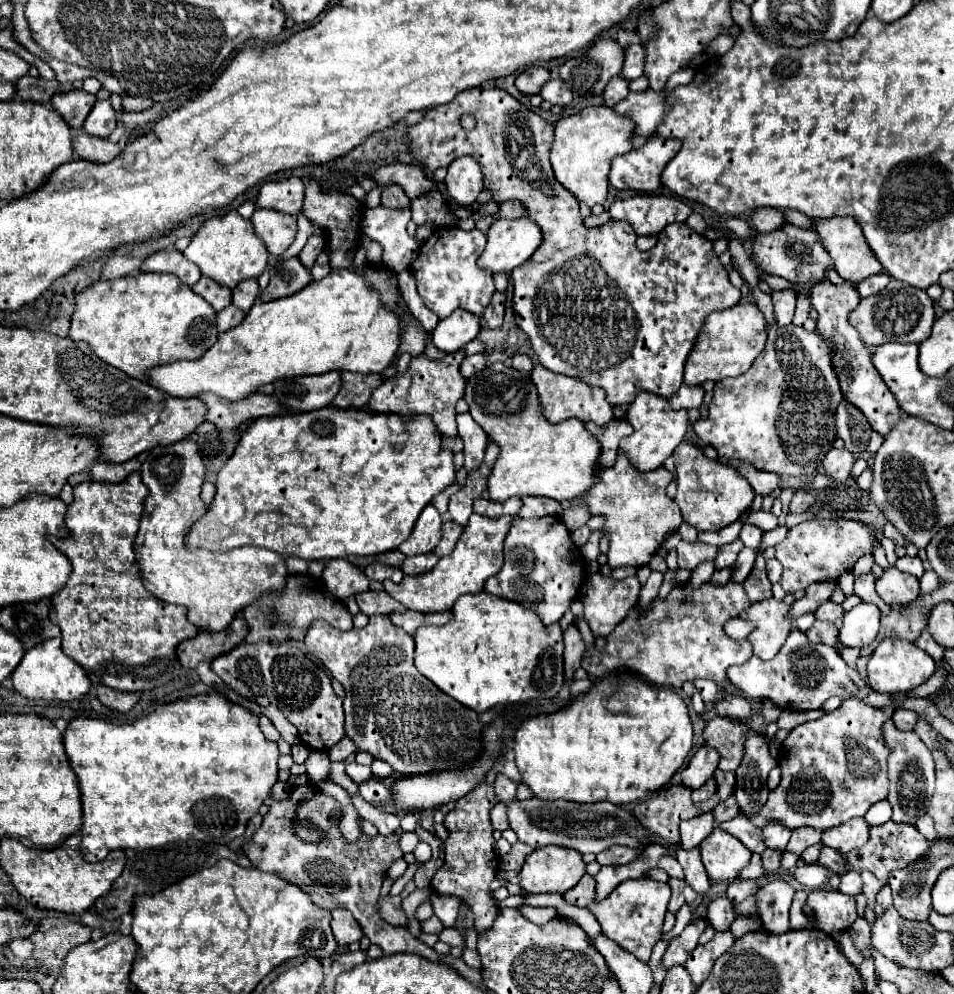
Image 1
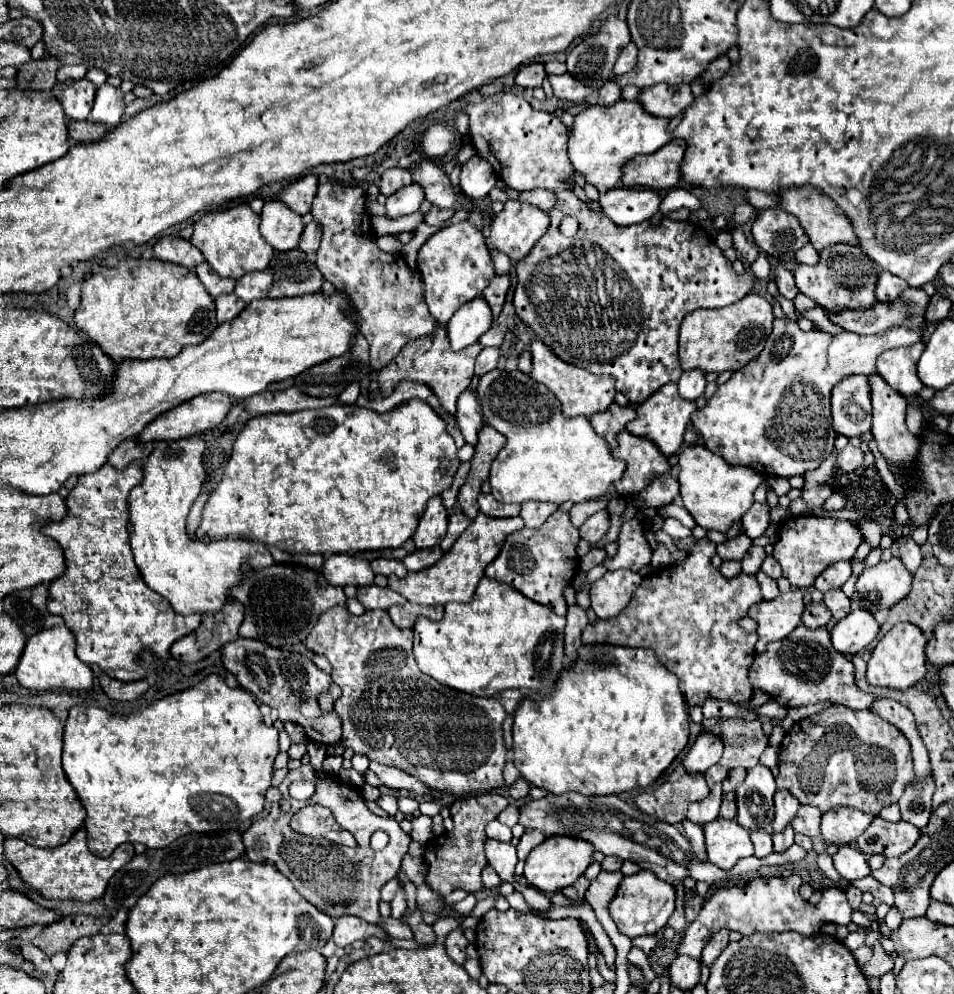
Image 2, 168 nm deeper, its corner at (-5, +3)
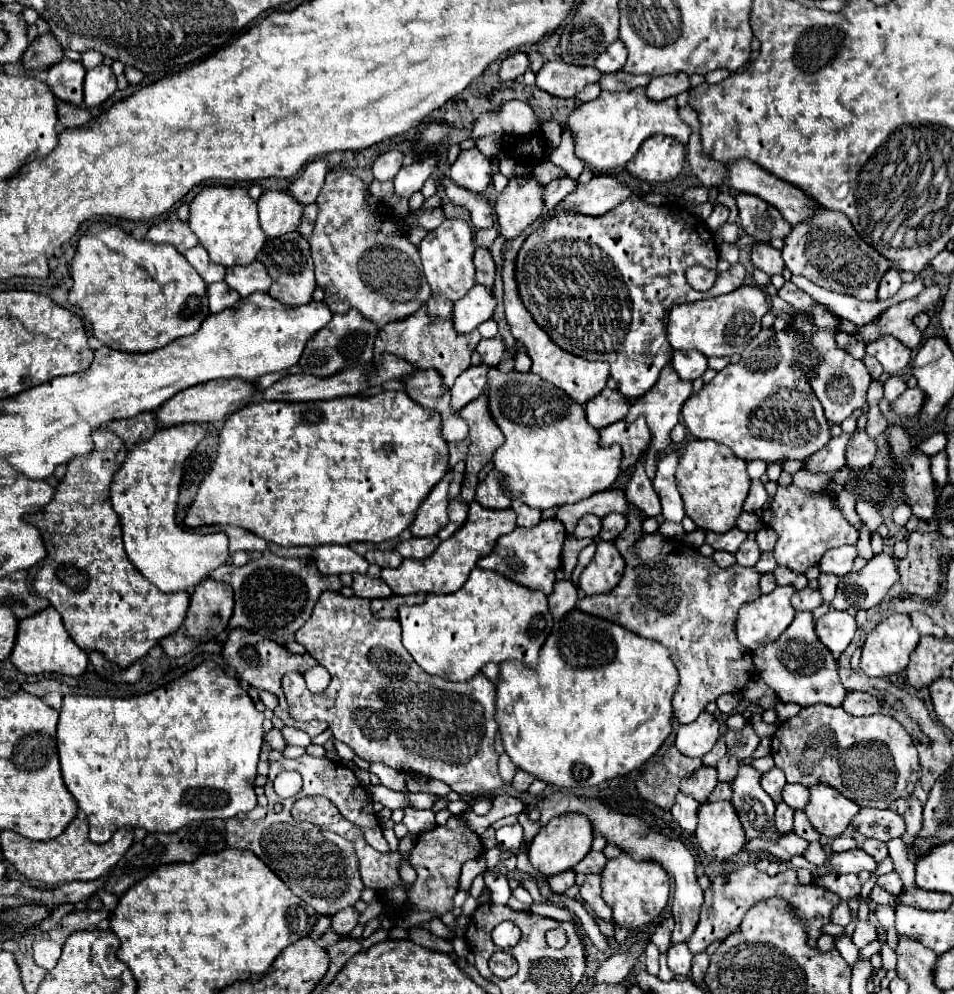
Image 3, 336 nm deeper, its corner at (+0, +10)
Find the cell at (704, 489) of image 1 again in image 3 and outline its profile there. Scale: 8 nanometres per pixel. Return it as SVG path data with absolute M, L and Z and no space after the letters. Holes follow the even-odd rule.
M690 441L680 453L680 465L676 471L678 491L684 499L686 515L704 531L726 533L736 525L742 513L742 503L750 489L750 477L746 463L738 459L726 445L716 441Z

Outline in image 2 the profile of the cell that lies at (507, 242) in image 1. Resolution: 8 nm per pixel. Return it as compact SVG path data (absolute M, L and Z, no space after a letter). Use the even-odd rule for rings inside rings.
M505 202L503 212L491 224L487 248L507 254L513 262L523 260L539 238L549 230L549 216L521 202Z

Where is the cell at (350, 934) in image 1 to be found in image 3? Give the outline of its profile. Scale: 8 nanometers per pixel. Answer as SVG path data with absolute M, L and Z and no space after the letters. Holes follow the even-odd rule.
M348 907L348 909L342 909L340 913L332 915L332 929L338 933L338 935L348 935L356 925L358 925L358 911L354 907Z

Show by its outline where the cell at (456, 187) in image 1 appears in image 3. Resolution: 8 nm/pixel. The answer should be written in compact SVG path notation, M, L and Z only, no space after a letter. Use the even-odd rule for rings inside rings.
M476 147L460 151L458 159L450 165L450 179L456 181L456 185L480 195L492 181L492 163Z

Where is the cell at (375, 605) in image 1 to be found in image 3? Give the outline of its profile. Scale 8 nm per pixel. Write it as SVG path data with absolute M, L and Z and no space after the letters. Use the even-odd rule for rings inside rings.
M352 575L354 583L354 595L364 597L364 599L374 599L374 597L390 597L392 591L382 579L374 579L370 575Z

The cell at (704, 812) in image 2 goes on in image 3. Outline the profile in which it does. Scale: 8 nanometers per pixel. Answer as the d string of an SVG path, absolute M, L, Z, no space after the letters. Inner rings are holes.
M702 765L700 769L696 769L696 773L692 773L690 777L686 777L686 779L680 781L680 791L696 797L698 803L704 803L706 797L716 787L716 783L718 783L718 779L716 779L716 767Z

